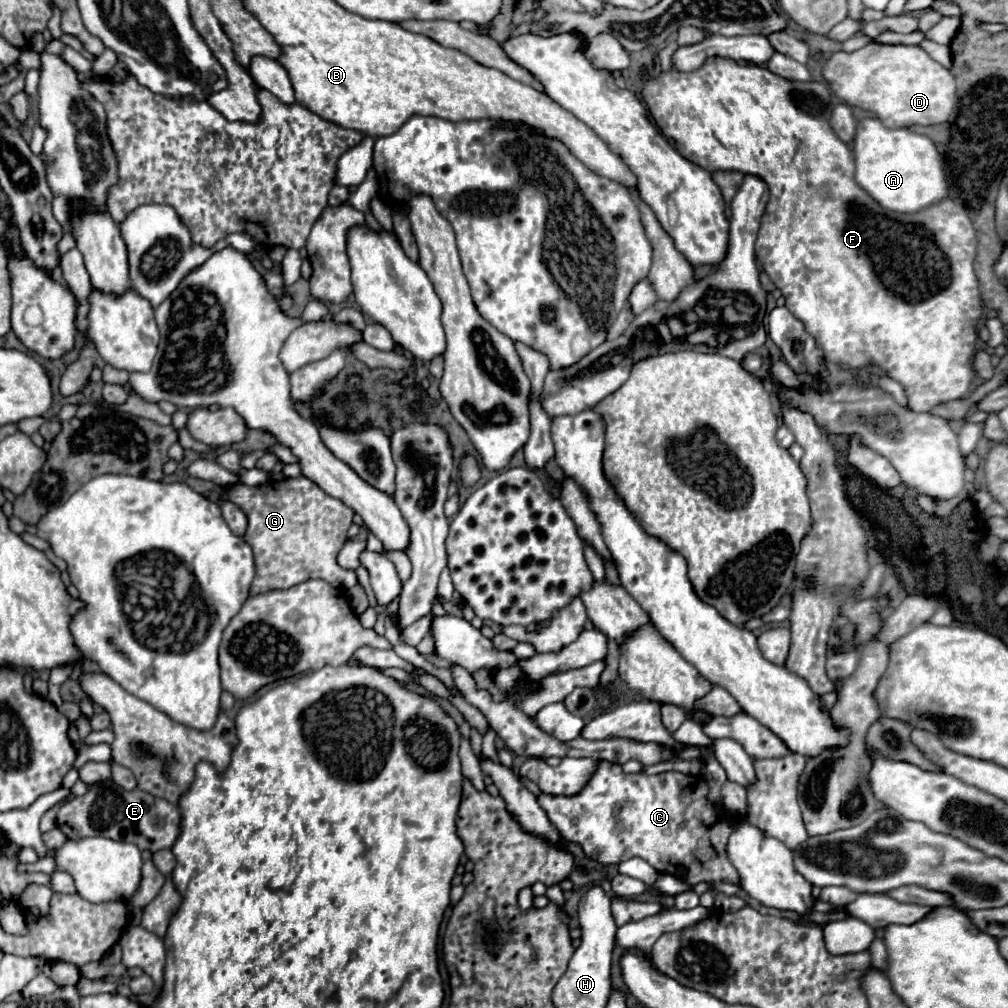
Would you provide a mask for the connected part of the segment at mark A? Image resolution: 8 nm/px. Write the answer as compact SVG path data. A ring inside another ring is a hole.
M876 117L858 121L852 153L856 161L856 183L884 209L898 213L922 211L948 195L944 169L936 145L926 135L910 129L888 129Z

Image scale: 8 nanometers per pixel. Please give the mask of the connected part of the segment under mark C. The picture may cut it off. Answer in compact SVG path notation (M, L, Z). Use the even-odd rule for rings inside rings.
M600 759L596 763L596 775L588 779L580 795L538 795L540 807L546 811L548 821L558 829L564 841L582 847L584 855L600 863L622 863L632 857L642 857L656 871L682 877L686 883L696 885L700 881L728 881L738 883L738 873L726 857L728 835L732 833L732 815L712 805L706 799L708 783L702 777L682 773L658 773L658 775L628 775L620 765Z

